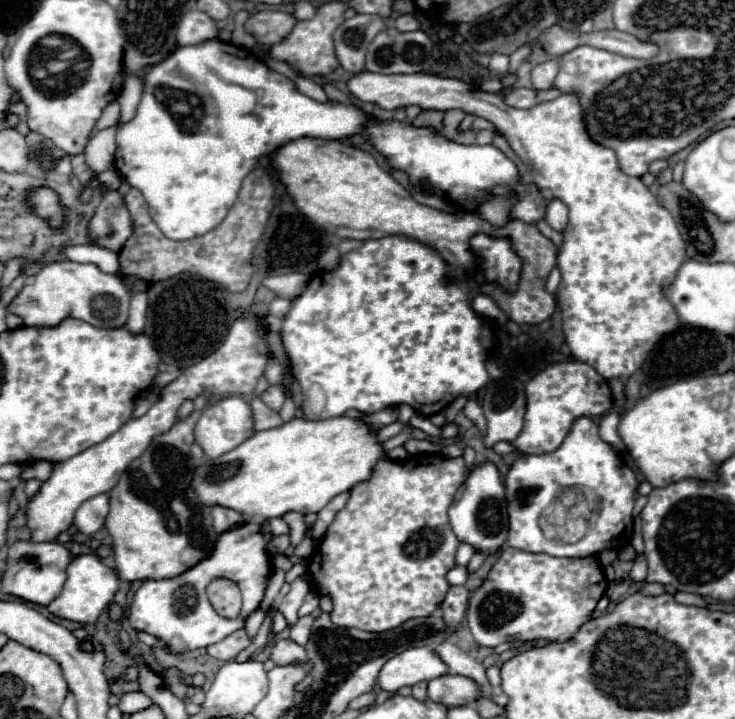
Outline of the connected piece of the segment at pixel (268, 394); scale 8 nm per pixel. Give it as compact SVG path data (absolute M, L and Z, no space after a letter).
M269 385L263 393L261 393L261 397L259 397L267 407L271 407L271 409L275 409L275 411L279 411L281 409L281 405L283 405L283 399L285 399L285 395L283 395L283 391L281 391L281 387L279 385Z

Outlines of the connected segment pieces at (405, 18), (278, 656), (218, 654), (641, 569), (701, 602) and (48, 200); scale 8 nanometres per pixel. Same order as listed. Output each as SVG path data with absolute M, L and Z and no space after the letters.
M399 15L393 19L393 27L401 31L415 31L419 29L419 21L413 15Z
M279 639L277 643L273 643L273 649L271 649L271 659L275 661L275 665L287 665L287 663L293 663L293 661L303 661L307 657L305 649L301 645L297 645L295 641L289 641L289 639Z
M237 629L235 633L231 633L229 637L221 639L219 643L213 643L207 647L207 653L215 659L223 659L223 661L233 661L245 647L249 645L249 637L245 633L245 629Z
M641 553L641 555L637 555L635 565L633 565L633 569L631 569L631 579L633 579L633 581L643 581L645 575L647 575L647 559L645 559L645 555Z
M678 591L675 593L674 598L681 604L694 605L703 608L707 607L705 600L697 594Z
M51 189L33 191L29 193L29 199L33 203L33 213L39 217L45 217L51 227L59 227L65 221L63 207L59 205L59 199Z

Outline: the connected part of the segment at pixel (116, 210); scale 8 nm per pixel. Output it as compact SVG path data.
M109 169L99 175L99 181L109 189L109 193L101 199L95 215L89 219L89 241L91 245L119 251L131 235L131 217L123 205L123 197L117 193L123 177L115 169Z

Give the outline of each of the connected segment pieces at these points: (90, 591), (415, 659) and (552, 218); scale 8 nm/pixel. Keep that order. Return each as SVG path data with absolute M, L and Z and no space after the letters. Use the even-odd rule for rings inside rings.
M93 553L75 557L67 567L67 581L63 585L63 591L47 605L47 609L63 619L77 621L77 623L95 623L101 611L113 603L113 595L119 587L119 577L113 569L109 569L101 559Z
M407 649L397 657L391 657L379 677L377 685L383 691L397 693L405 685L415 685L419 681L431 681L447 673L447 665L439 659L433 649Z
M549 199L549 209L545 209L545 221L549 223L549 227L553 227L555 231L563 231L567 225L567 215L569 209L563 201Z

